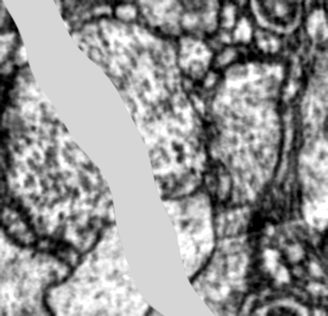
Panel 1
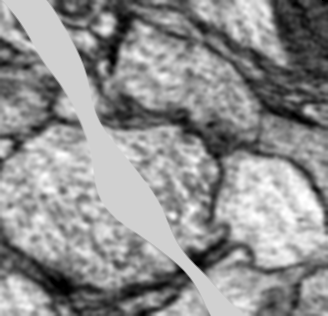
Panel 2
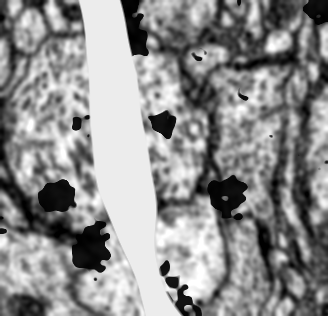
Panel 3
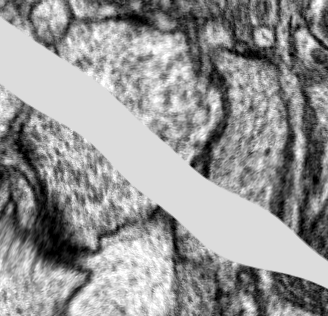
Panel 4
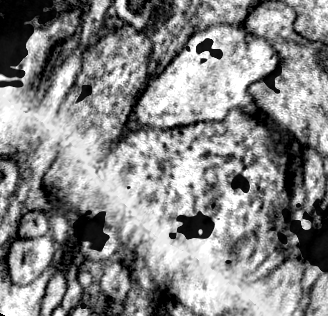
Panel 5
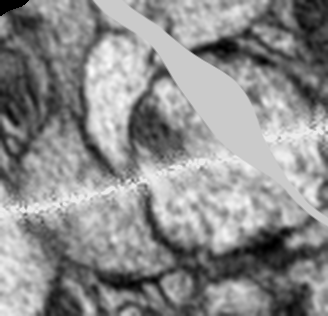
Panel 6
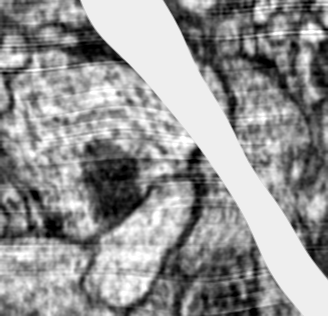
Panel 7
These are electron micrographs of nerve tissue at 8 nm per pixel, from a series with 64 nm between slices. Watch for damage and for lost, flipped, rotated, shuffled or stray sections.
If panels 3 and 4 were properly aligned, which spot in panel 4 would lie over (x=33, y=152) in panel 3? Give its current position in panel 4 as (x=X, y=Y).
(x=55, y=159)

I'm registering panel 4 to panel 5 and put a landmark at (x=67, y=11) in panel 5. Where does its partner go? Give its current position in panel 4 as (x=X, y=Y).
(x=316, y=220)

